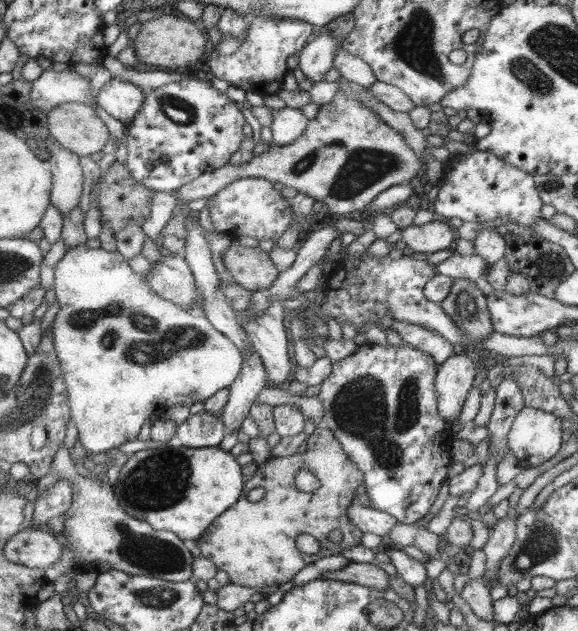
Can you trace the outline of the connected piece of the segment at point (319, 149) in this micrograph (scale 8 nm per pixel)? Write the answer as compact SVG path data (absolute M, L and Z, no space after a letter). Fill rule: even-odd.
M338 90L331 103L320 107L316 117L309 120L306 130L291 144L271 144L267 151L248 163L227 163L213 172L199 175L185 187L178 188L176 199L180 203L209 199L233 180L255 177L281 182L283 186L321 200L330 208L330 214L347 214L369 208L378 194L417 176L421 168L419 153L407 146L400 132L381 121L379 114L365 108L354 96L345 96Z

